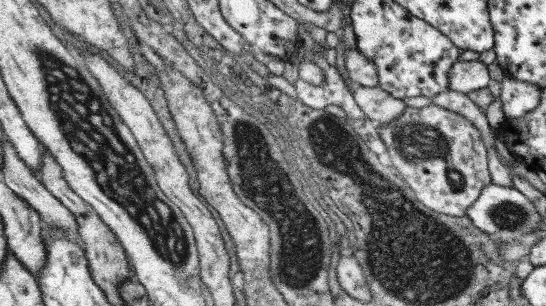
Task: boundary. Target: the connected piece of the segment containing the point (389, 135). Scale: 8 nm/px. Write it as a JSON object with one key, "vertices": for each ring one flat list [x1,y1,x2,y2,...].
{"vertices":[[434,104,422,108,407,107,404,110,404,113,400,115,400,117,397,117,394,121,388,121,386,125,378,125,378,132,388,149,387,153,391,157,394,169,396,169,398,175,400,175,400,181,402,181,402,183,406,183,406,185,415,193,415,197,418,201,424,204,425,207,432,209,434,212,448,216,462,217,467,213,470,205,473,205,473,203,476,202,476,199,480,196,481,191,488,184,492,183,489,165,487,162,488,158,486,155,486,146,484,145,480,131,472,124,472,122,466,120,464,116,452,112,452,110,444,109,443,107]]}

